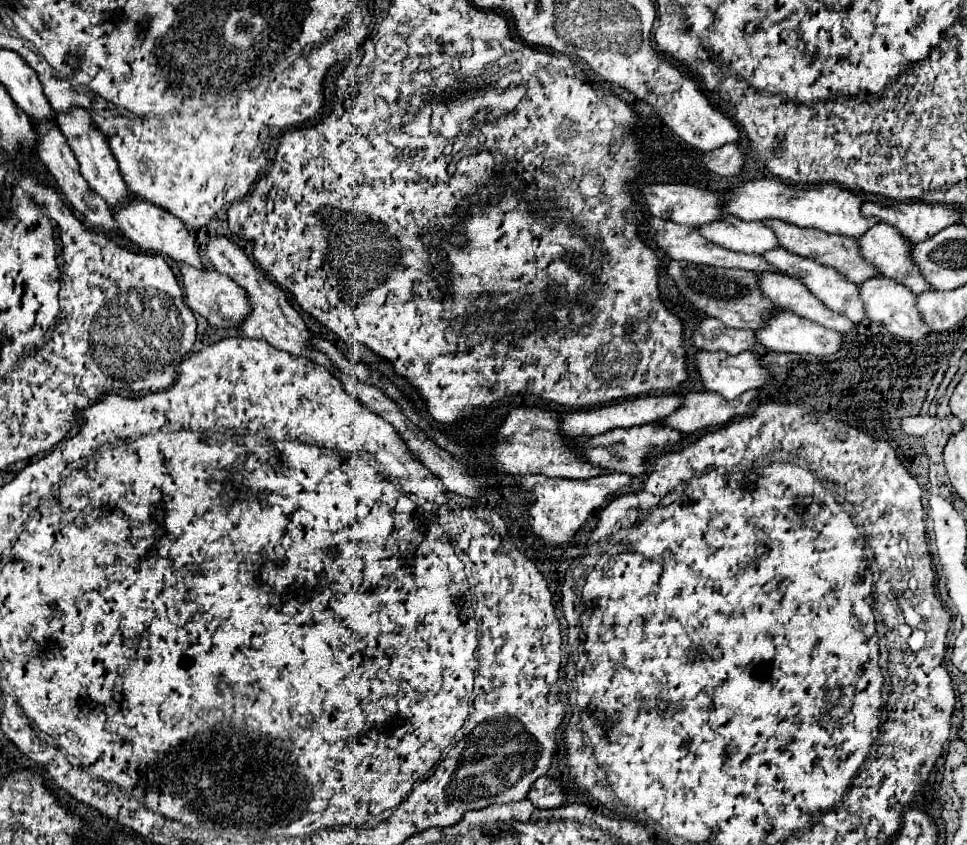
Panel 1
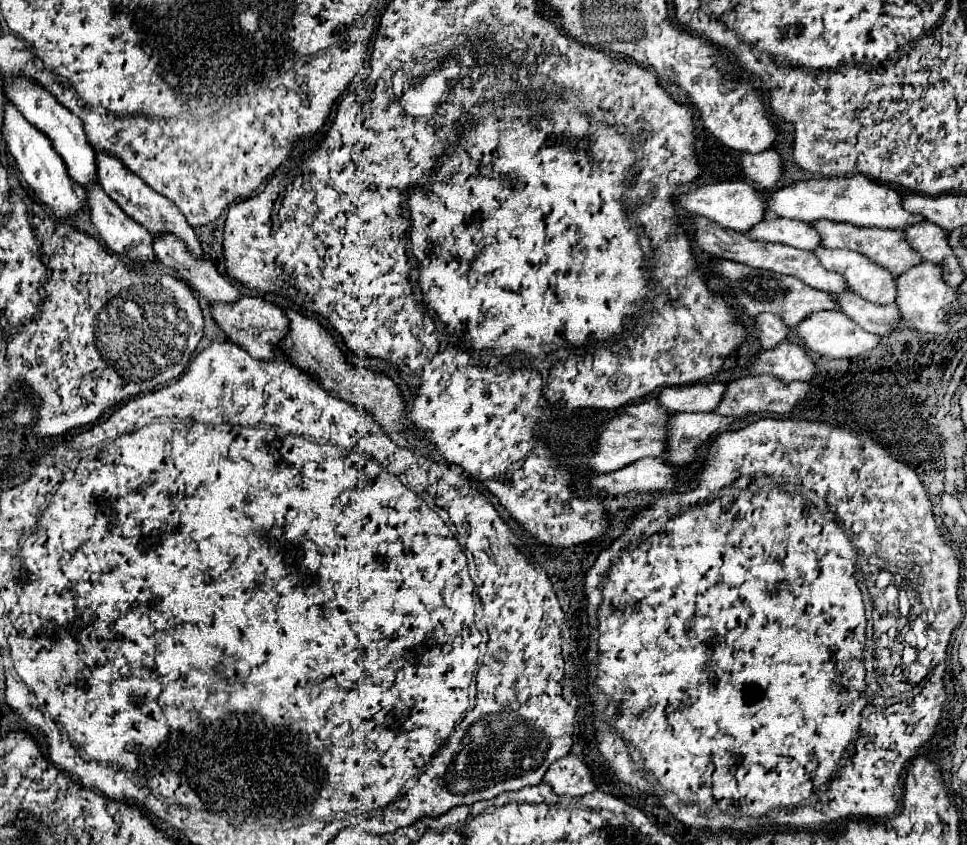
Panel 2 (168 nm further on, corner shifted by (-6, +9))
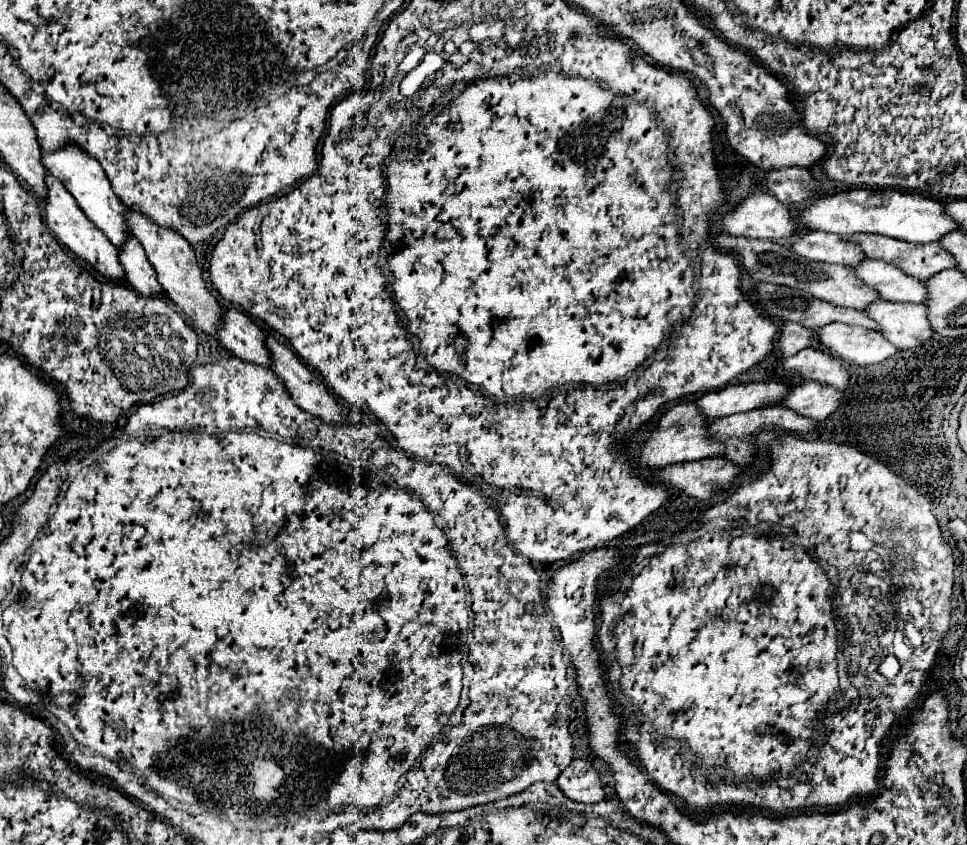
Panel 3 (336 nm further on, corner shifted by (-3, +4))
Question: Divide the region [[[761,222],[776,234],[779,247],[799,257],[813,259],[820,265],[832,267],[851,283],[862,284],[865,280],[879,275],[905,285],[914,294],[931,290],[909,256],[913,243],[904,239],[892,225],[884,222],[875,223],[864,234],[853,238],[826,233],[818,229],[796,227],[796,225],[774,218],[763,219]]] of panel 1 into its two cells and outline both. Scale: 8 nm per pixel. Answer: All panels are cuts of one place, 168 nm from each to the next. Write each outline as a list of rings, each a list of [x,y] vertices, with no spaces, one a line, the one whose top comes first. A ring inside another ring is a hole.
[[[774,218],[763,219],[761,222],[765,227],[769,227],[769,229],[772,229],[772,232],[776,234],[779,247],[794,253],[794,255],[799,255],[799,257],[813,259],[816,263],[820,263],[820,265],[832,267],[839,275],[842,275],[842,277],[851,283],[862,284],[865,280],[878,275],[876,269],[869,266],[869,264],[861,258],[860,252],[858,252],[856,238],[830,234],[818,229],[800,228],[791,223],[786,223],[785,221]]]
[[[884,222],[875,223],[872,227],[869,227],[868,231],[865,231],[864,234],[856,236],[856,242],[861,258],[863,258],[869,266],[874,267],[879,276],[893,279],[893,281],[905,285],[905,287],[914,294],[931,290],[928,283],[925,283],[920,271],[914,266],[911,256],[909,256],[913,243],[904,239],[899,231],[896,230],[895,227],[892,227],[892,225],[887,225],[887,223]]]

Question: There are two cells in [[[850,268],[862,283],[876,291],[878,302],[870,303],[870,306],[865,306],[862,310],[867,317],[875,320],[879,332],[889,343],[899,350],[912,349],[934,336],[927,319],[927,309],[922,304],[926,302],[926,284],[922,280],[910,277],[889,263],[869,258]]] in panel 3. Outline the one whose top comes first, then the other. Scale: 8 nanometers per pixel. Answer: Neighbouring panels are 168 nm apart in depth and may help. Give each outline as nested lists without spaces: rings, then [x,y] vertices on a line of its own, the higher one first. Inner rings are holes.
[[[865,258],[850,268],[862,283],[876,291],[878,300],[919,304],[926,302],[926,284],[905,274],[898,267]]]
[[[878,300],[862,310],[875,320],[883,338],[899,350],[912,349],[934,336],[923,304]]]

